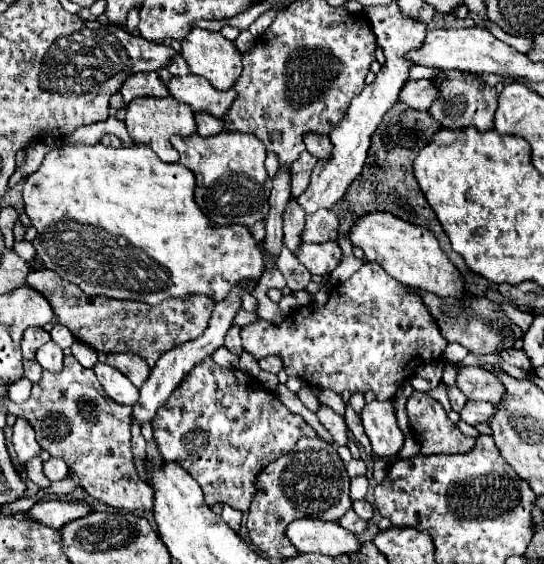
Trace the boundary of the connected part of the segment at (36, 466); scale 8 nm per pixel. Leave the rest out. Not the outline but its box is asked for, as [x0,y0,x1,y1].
[26,457,50,489]

